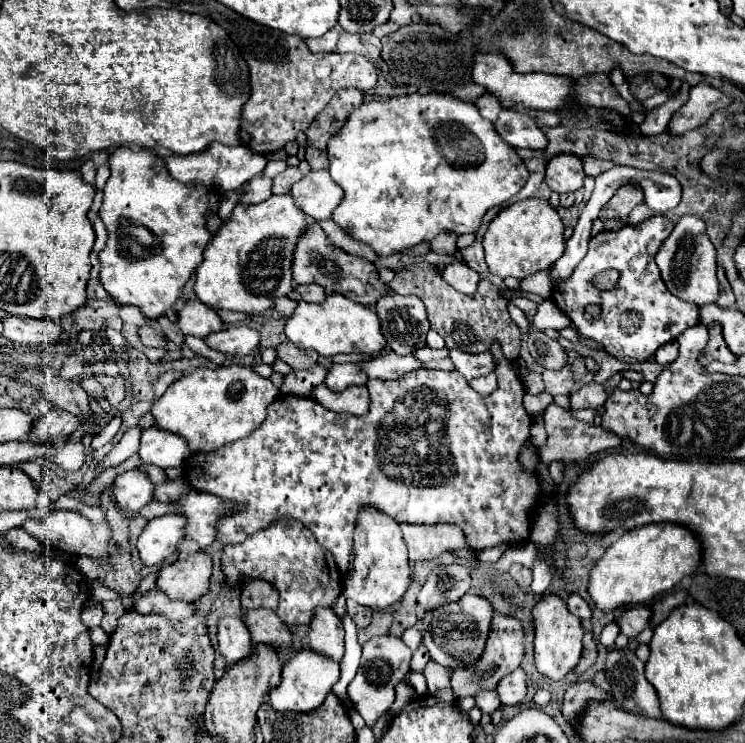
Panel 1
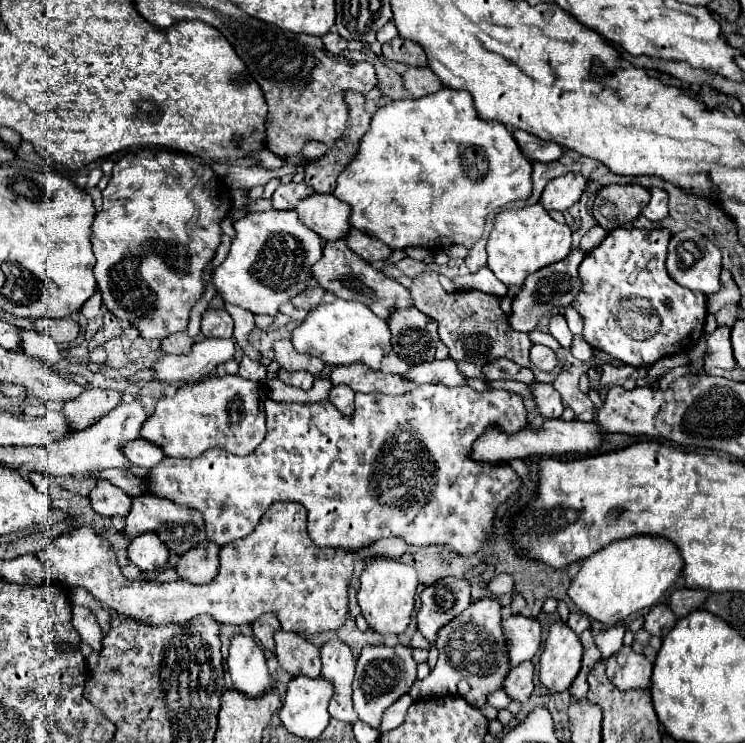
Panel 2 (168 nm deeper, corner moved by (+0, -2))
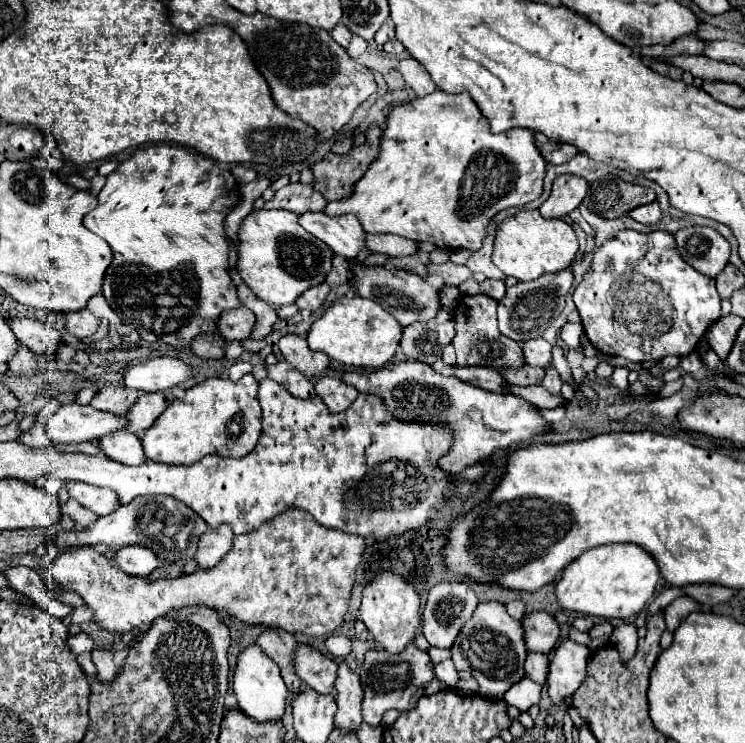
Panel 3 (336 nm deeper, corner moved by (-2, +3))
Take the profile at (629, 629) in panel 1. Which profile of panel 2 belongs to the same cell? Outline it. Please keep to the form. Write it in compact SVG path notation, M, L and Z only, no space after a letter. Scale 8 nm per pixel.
M666 603L654 605L654 607L644 615L644 619L646 619L644 629L646 629L650 635L658 635L658 637L664 637L664 635L676 625L676 615L672 613L672 609L670 609Z

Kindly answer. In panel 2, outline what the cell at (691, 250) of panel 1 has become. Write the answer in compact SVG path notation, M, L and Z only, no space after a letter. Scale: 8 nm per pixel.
M686 229L686 231L672 235L670 247L668 247L666 267L668 267L670 277L676 283L690 287L692 291L702 291L704 295L712 295L720 289L720 271L722 271L720 249L696 229Z

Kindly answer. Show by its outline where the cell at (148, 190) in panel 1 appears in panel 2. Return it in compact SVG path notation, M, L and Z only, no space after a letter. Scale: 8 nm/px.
M140 149L140 151L132 153L132 155L126 155L120 161L116 161L112 177L110 177L110 183L102 191L102 209L98 211L98 215L96 215L94 223L92 223L92 237L90 237L94 255L98 259L98 263L94 267L94 275L96 275L96 281L98 281L98 289L102 291L102 301L108 307L108 311L112 311L118 319L128 321L132 327L136 327L140 331L142 339L158 339L158 341L162 341L172 333L186 331L188 319L190 319L190 309L204 295L202 273L204 273L206 265L214 259L216 247L220 245L220 237L222 237L220 221L230 213L230 209L232 209L232 191L230 191L230 187L224 183L224 179L220 181L220 177L214 173L214 169L210 165L206 167L206 163L196 159L196 157L188 157L188 155L172 151L172 149L154 149L154 151L152 149Z

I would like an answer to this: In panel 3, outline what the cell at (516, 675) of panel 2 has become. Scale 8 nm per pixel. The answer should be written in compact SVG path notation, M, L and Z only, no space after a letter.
M530 652L524 662L524 670L526 670L526 678L530 678L538 684L544 684L546 672L548 672L548 656L544 656L540 652Z

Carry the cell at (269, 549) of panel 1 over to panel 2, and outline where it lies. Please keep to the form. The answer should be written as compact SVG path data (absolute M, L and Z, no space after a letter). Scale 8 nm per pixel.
M278 501L274 503L260 519L258 527L232 543L222 545L220 551L220 571L208 585L190 585L184 579L178 579L174 583L158 583L158 581L128 581L116 559L112 547L94 533L94 529L80 527L72 529L66 535L60 535L44 549L43 572L44 577L52 577L52 581L62 583L66 587L82 587L88 593L94 595L96 601L100 601L104 607L114 609L116 613L124 617L132 617L140 623L148 625L168 625L168 623L186 623L196 615L210 615L218 623L230 623L230 625L250 625L264 613L274 613L278 621L282 623L284 631L300 633L300 635L316 635L324 631L336 631L346 623L348 613L348 589L352 579L352 565L354 561L364 561L372 557L390 557L398 559L404 553L410 553L412 547L406 547L402 539L380 539L368 547L362 547L358 551L344 551L334 547L318 547L312 543L306 531L306 509L300 503L286 503Z

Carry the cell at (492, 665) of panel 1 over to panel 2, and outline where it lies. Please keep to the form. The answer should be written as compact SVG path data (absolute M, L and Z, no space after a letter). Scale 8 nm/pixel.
M524 615L504 617L504 635L510 649L512 667L532 659L542 645L542 629L534 617L524 617Z

